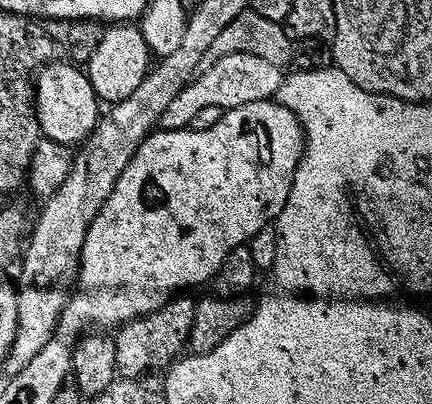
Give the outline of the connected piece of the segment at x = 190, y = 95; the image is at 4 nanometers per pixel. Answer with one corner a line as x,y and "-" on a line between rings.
233,55
217,60
211,70
203,71
189,87
165,111
160,122
162,131
179,131
190,129
201,114
209,110
224,112
254,102
276,99
287,84
287,72
283,66
267,63
255,56

